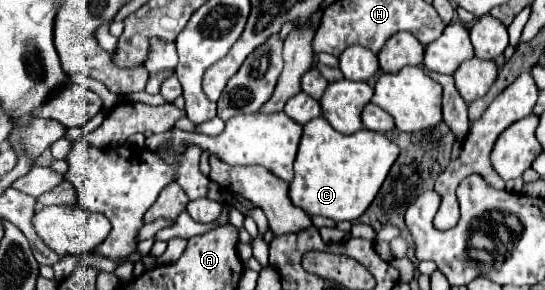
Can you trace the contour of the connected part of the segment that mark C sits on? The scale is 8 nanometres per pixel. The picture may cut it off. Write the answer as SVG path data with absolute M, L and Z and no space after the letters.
M317 116L303 126L295 160L295 178L289 182L289 198L309 216L355 222L373 202L397 156L399 146L383 134L365 128L353 134L341 134L333 130L323 116Z

